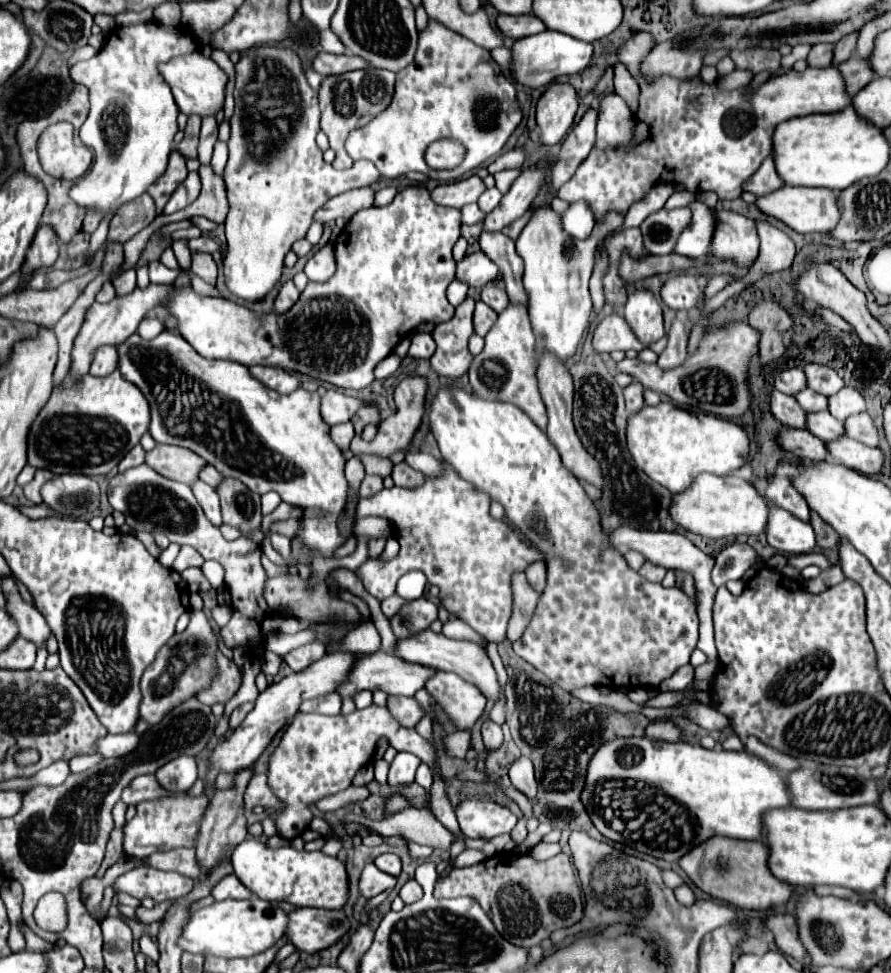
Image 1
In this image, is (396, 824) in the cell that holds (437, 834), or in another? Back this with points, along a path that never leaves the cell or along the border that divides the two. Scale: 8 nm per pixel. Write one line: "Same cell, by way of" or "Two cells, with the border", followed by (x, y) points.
Same cell, by way of (417, 824)

